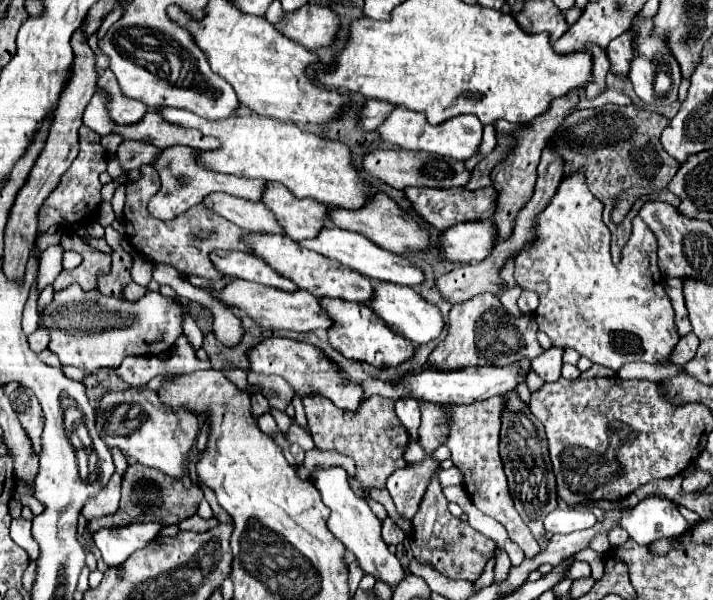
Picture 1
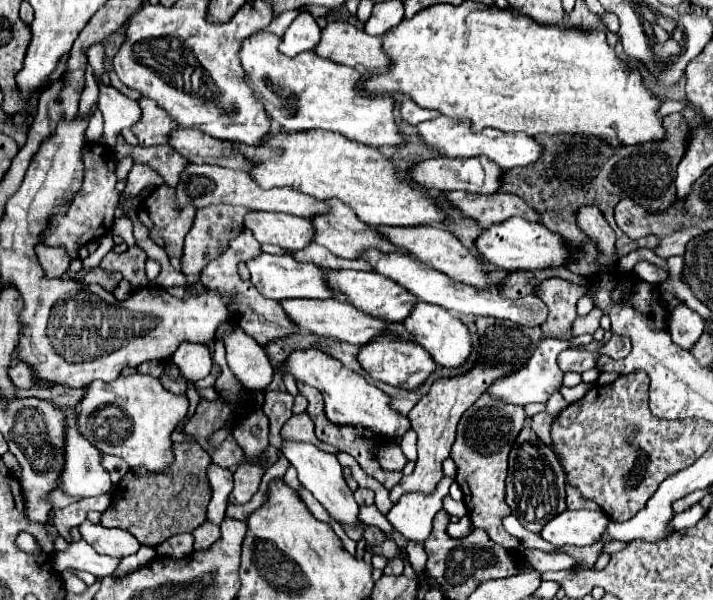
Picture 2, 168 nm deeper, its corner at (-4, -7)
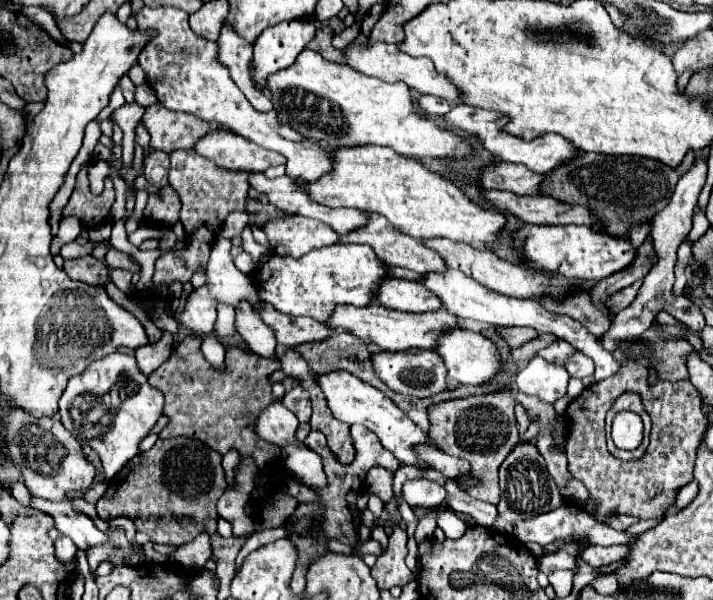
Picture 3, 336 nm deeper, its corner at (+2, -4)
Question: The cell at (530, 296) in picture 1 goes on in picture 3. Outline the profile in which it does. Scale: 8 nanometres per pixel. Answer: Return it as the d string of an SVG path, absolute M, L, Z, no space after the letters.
M449 269L449 271L445 271L445 275L427 275L425 281L421 281L421 283L425 287L429 287L429 291L433 291L437 297L441 297L445 309L453 311L453 315L461 315L461 319L473 319L473 321L481 321L481 323L489 323L489 325L497 325L497 327L531 327L541 333L551 333L561 341L567 341L579 353L583 353L595 361L595 375L593 375L595 381L615 375L617 369L621 367L621 363L613 357L613 353L601 345L601 339L597 335L593 335L587 327L583 327L579 321L575 321L567 315L549 313L539 301L499 295L457 269Z

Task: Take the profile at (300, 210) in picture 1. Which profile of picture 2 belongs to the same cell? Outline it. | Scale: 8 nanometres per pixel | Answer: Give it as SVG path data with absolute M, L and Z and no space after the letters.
M329 198L329 200L325 200L325 206L327 206L327 212L311 216L311 224L313 224L313 238L311 240L313 240L313 244L325 246L327 250L331 250L335 256L341 256L341 258L357 258L359 252L363 252L367 248L379 248L385 252L397 250L381 234L377 234L377 228L371 228L365 222L359 222L359 218L347 206L343 206L343 202Z

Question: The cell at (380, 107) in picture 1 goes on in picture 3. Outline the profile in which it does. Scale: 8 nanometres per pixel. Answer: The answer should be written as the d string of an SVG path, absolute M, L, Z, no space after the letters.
M421 95L419 107L429 115L447 115L451 111L451 103L435 95Z

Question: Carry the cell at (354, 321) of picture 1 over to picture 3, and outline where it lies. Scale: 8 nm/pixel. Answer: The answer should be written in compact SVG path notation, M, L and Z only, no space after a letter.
M381 351L373 355L373 367L377 367L379 379L385 381L389 389L417 399L453 389L447 383L447 367L443 363L443 357L435 351L397 351L397 353Z

